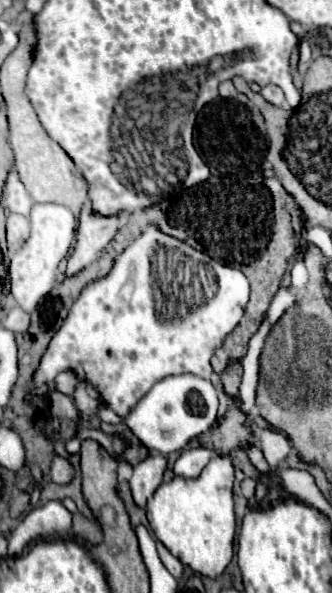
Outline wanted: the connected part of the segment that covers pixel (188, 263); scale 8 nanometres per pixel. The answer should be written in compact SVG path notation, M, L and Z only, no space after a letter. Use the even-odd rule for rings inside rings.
M148 225L146 231L114 259L106 277L100 277L82 289L34 373L34 391L40 397L48 395L54 387L54 377L60 371L72 371L80 381L90 383L100 393L102 401L124 419L132 405L136 405L154 383L168 375L192 373L210 379L210 359L216 349L222 347L226 335L240 323L246 303L248 279L242 271L222 265L206 253L188 249L188 245L176 237L164 235L158 225Z

